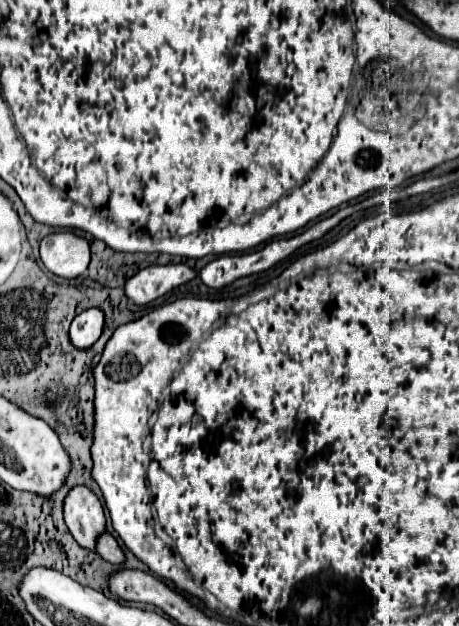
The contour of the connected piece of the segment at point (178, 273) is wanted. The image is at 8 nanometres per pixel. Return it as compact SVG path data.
M184 263L150 265L126 281L124 293L136 305L146 305L194 277L196 273Z

